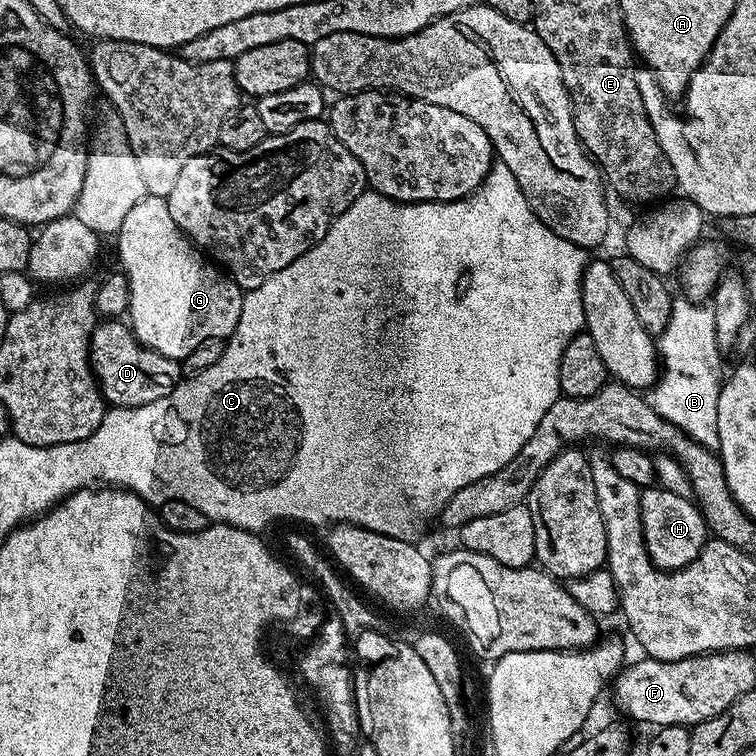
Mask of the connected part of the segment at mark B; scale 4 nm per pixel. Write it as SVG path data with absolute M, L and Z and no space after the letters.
M685 296L675 297L666 330L657 339L657 353L661 374L647 391L648 405L704 448L719 451L718 394L724 381L724 356L717 345L711 305Z

